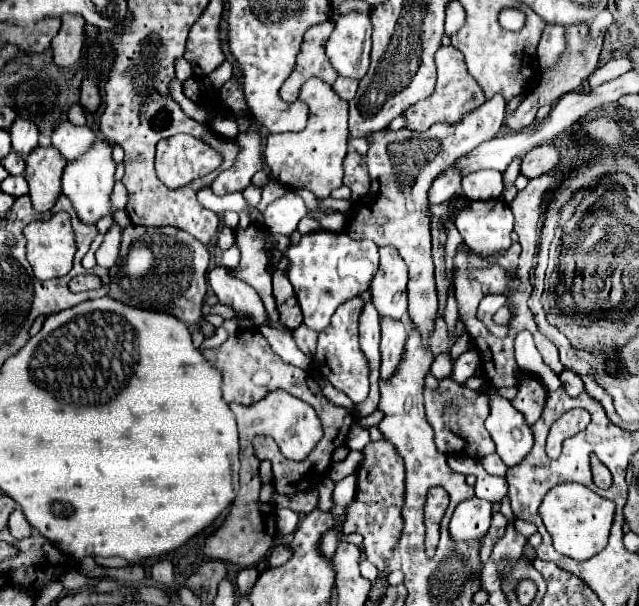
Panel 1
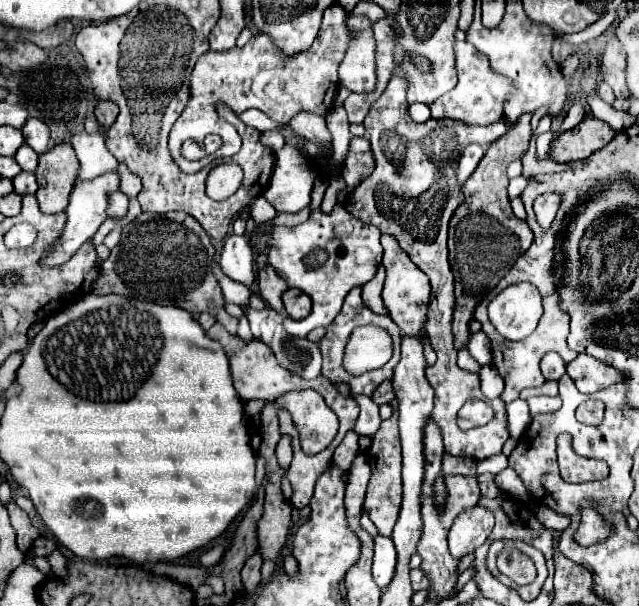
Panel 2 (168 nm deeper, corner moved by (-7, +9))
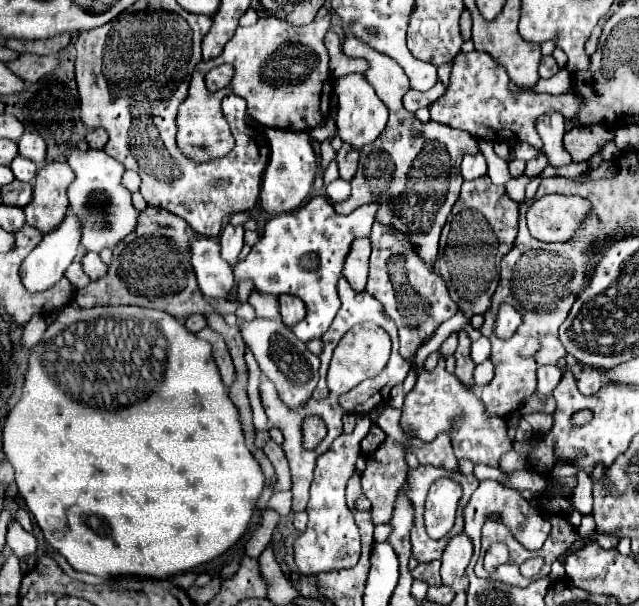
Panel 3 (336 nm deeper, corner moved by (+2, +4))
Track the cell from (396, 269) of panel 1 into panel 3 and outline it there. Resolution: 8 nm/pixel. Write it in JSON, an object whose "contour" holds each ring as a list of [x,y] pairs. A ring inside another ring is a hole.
{"contour":[[[372,225],[372,255],[370,255],[370,275],[366,291],[376,297],[384,307],[390,319],[394,319],[400,335],[400,355],[410,361],[414,353],[426,343],[434,331],[448,321],[456,313],[456,305],[448,295],[448,287],[444,277],[436,269],[428,269],[416,253],[412,253],[412,245],[408,239],[392,225]]]}

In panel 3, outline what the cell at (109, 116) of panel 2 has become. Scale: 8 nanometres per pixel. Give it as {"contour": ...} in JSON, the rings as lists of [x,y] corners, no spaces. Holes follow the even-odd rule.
{"contour":[[[92,129],[92,131],[88,131],[86,141],[88,141],[88,145],[92,149],[102,149],[106,145],[106,141],[108,141],[108,133],[104,129]]]}

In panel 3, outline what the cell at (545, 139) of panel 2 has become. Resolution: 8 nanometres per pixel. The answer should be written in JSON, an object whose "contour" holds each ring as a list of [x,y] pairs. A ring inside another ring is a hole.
{"contour":[[[484,51],[458,53],[450,87],[436,103],[430,105],[432,119],[456,129],[462,129],[478,139],[514,139],[528,141],[532,147],[540,147],[540,135],[536,131],[536,119],[544,113],[562,113],[564,119],[574,121],[576,109],[580,109],[580,99],[572,93],[568,95],[538,95],[538,93],[512,93],[508,89],[508,73],[504,67],[496,65],[496,59]]]}

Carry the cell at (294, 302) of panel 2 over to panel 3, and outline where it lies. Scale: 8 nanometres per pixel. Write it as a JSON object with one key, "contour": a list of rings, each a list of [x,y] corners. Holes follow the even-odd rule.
{"contour":[[[280,295],[280,315],[288,327],[294,327],[306,317],[306,305],[296,295]]]}

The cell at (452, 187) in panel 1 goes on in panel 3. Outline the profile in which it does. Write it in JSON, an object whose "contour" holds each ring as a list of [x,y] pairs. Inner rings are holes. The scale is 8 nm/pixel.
{"contour":[[[476,153],[476,155],[466,155],[462,159],[462,177],[464,179],[478,179],[478,177],[484,177],[488,171],[486,167],[486,159],[482,153]]]}

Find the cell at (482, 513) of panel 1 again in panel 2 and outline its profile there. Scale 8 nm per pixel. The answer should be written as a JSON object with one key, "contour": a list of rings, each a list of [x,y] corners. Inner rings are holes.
{"contour":[[[475,504],[473,508],[467,508],[457,516],[449,530],[449,552],[455,558],[463,558],[469,552],[475,552],[491,534],[495,524],[495,516],[481,508],[481,504]]]}

